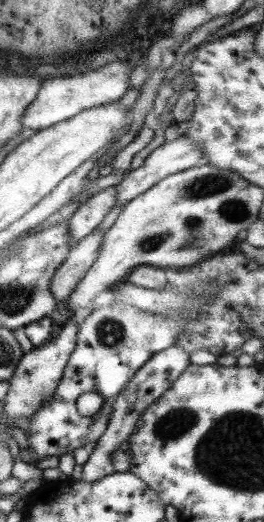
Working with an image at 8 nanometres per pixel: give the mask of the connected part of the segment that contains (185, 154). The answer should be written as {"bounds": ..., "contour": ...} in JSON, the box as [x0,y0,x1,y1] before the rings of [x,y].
{"bounds":[114,135,207,205],"contour":[[[181,135],[173,140],[165,140],[162,145],[159,145],[156,149],[153,149],[151,153],[145,158],[142,165],[137,169],[124,174],[123,179],[115,186],[115,200],[114,205],[120,203],[126,204],[129,200],[134,199],[142,192],[151,189],[155,183],[158,183],[161,179],[167,177],[167,175],[173,175],[173,173],[184,171],[194,166],[203,166],[207,164],[207,159],[203,157],[203,151],[199,151],[191,138],[186,138]]]}

